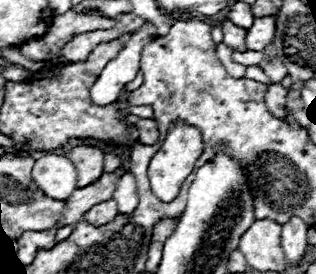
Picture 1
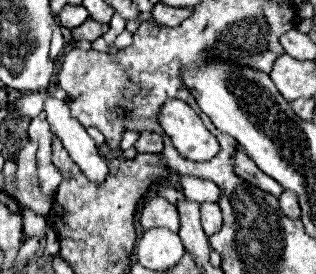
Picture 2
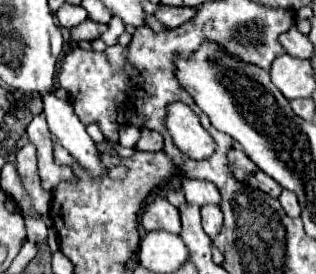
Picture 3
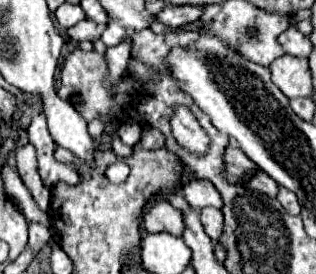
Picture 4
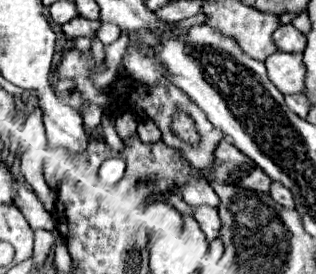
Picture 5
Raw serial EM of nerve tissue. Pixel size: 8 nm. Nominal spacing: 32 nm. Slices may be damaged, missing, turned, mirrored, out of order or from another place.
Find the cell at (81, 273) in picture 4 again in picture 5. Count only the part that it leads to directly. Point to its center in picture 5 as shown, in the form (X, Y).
(104, 228)

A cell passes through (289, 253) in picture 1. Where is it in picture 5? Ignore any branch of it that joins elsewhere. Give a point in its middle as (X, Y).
(287, 38)

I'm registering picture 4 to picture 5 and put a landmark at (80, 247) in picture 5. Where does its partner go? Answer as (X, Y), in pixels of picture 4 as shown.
(75, 244)

